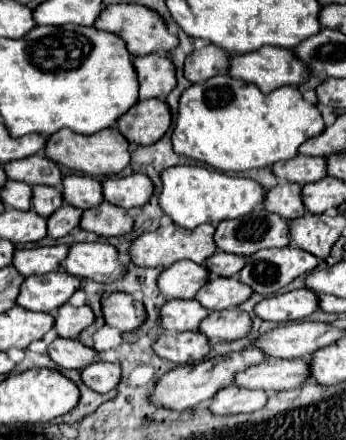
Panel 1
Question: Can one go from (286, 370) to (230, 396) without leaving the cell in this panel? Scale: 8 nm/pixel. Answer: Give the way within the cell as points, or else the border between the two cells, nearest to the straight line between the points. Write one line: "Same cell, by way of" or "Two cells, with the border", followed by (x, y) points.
Two cells, with the border (232, 382), (233, 386), (240, 387), (241, 390), (260, 390), (265, 391), (269, 394)

